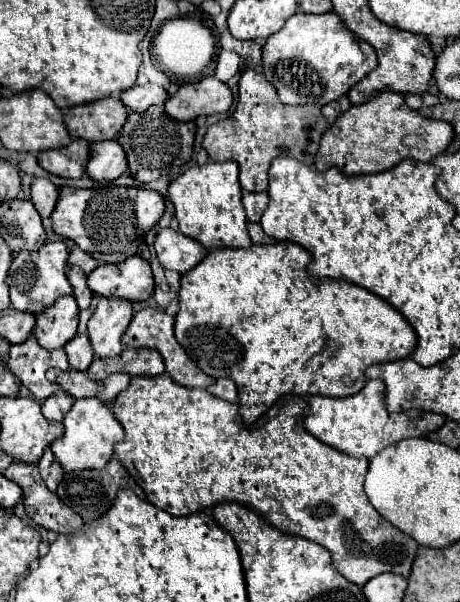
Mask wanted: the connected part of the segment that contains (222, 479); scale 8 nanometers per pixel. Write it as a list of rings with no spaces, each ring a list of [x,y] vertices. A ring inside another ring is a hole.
[[[160,374],[160,376],[154,376],[154,378],[142,378],[142,376],[134,376],[130,380],[130,386],[118,394],[118,398],[114,400],[114,406],[112,406],[112,412],[116,416],[116,420],[122,424],[126,436],[122,442],[118,442],[114,446],[114,456],[122,462],[122,466],[126,466],[126,470],[130,472],[130,476],[138,482],[138,486],[144,490],[148,502],[152,502],[156,508],[160,510],[166,510],[168,514],[174,514],[174,516],[188,516],[188,514],[194,514],[194,512],[206,512],[210,510],[212,506],[220,504],[220,502],[238,502],[238,504],[244,504],[256,512],[260,512],[262,516],[266,516],[266,520],[276,526],[278,530],[282,532],[290,532],[294,536],[304,536],[312,542],[318,542],[322,544],[324,548],[330,550],[332,554],[332,562],[334,562],[334,568],[350,582],[358,584],[358,586],[364,586],[372,576],[378,576],[382,572],[394,572],[394,574],[400,574],[404,578],[410,576],[410,570],[412,570],[412,562],[414,562],[414,556],[416,556],[416,550],[418,550],[418,544],[406,536],[404,532],[400,532],[398,528],[394,528],[386,518],[382,518],[374,506],[370,506],[368,502],[368,496],[364,494],[364,476],[368,472],[368,460],[366,458],[354,458],[354,456],[348,456],[348,454],[342,454],[326,444],[322,444],[320,440],[316,440],[312,434],[308,434],[304,430],[304,419],[308,412],[308,403],[305,398],[301,396],[287,396],[282,397],[276,401],[267,412],[268,421],[261,428],[242,428],[240,426],[240,416],[238,416],[239,406],[237,403],[226,402],[226,400],[220,400],[212,394],[208,394],[206,390],[190,390],[190,388],[184,388],[180,384],[176,384],[174,380],[170,380],[168,374]]]

